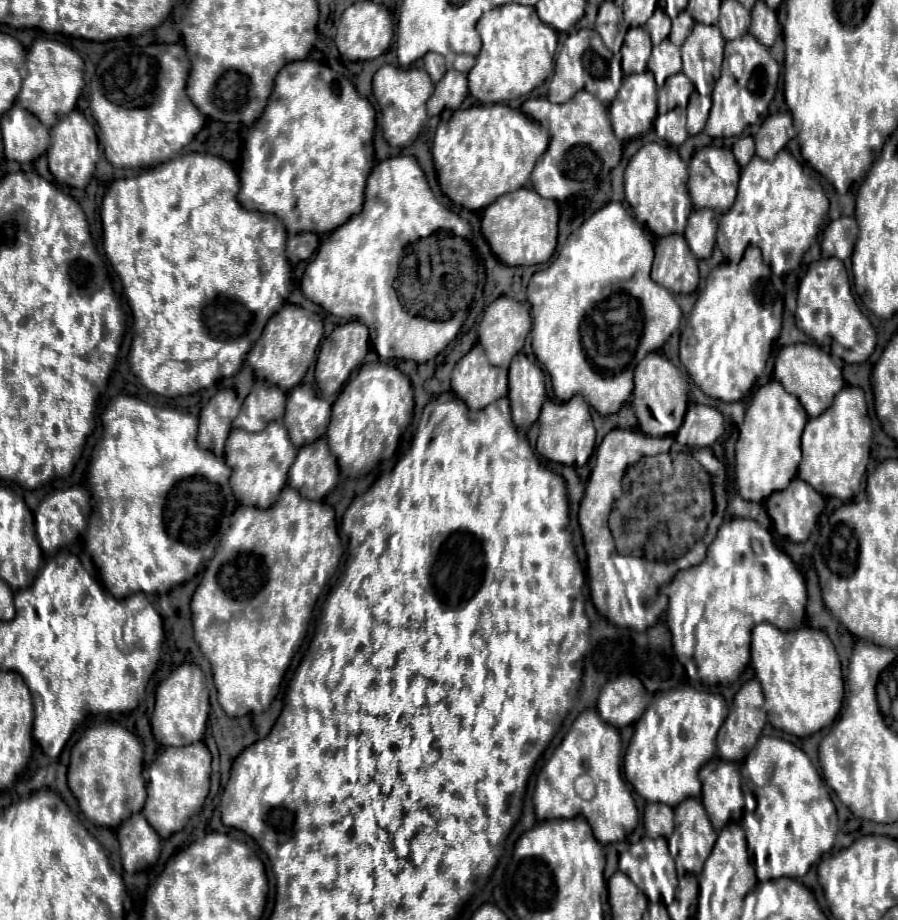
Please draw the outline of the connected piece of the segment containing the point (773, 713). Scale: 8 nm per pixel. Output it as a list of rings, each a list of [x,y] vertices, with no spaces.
[[[767,622],[757,624],[751,632],[751,666],[763,688],[767,718],[773,728],[805,738],[829,726],[839,714],[843,674],[833,642],[823,630],[781,632]]]

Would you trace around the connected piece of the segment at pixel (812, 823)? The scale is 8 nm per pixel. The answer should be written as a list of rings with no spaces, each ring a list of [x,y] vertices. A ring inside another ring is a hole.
[[[761,736],[744,760],[741,776],[753,782],[757,800],[755,811],[742,821],[757,878],[767,882],[781,876],[805,876],[811,864],[833,846],[837,834],[837,812],[819,772],[795,744],[776,736]]]

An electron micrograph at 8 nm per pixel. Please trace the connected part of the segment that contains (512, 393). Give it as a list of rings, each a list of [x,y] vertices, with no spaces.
[[[523,352],[513,358],[509,368],[509,402],[519,430],[531,428],[545,402],[545,374]]]

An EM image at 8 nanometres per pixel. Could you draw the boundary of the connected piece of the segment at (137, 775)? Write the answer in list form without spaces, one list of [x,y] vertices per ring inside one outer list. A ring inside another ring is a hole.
[[[108,720],[89,727],[89,730],[85,730],[85,734],[81,736],[81,740],[73,746],[67,784],[73,796],[77,798],[79,808],[93,824],[117,828],[125,818],[129,818],[129,814],[141,812],[145,804],[145,782],[141,778],[141,770],[143,770],[143,748],[139,738],[135,738],[118,722]]]

